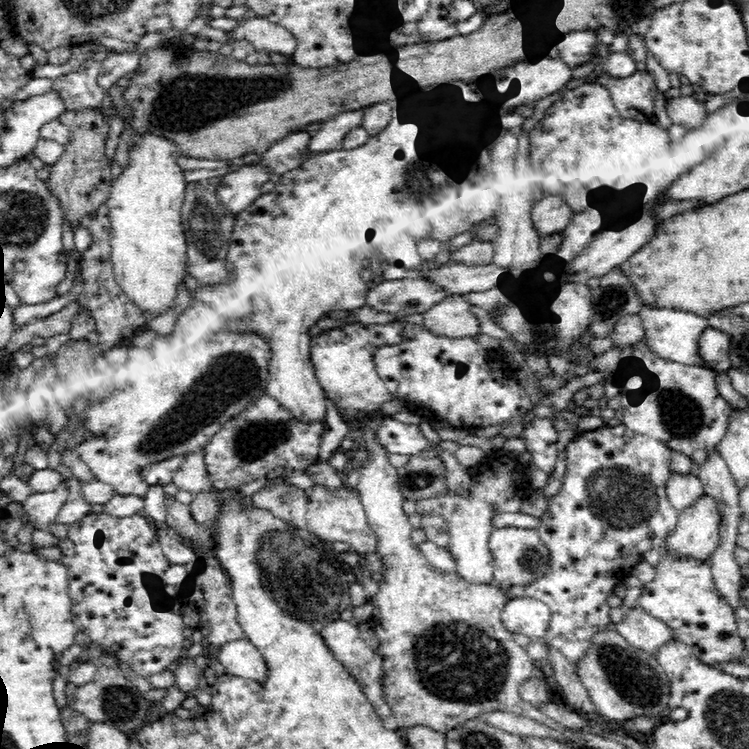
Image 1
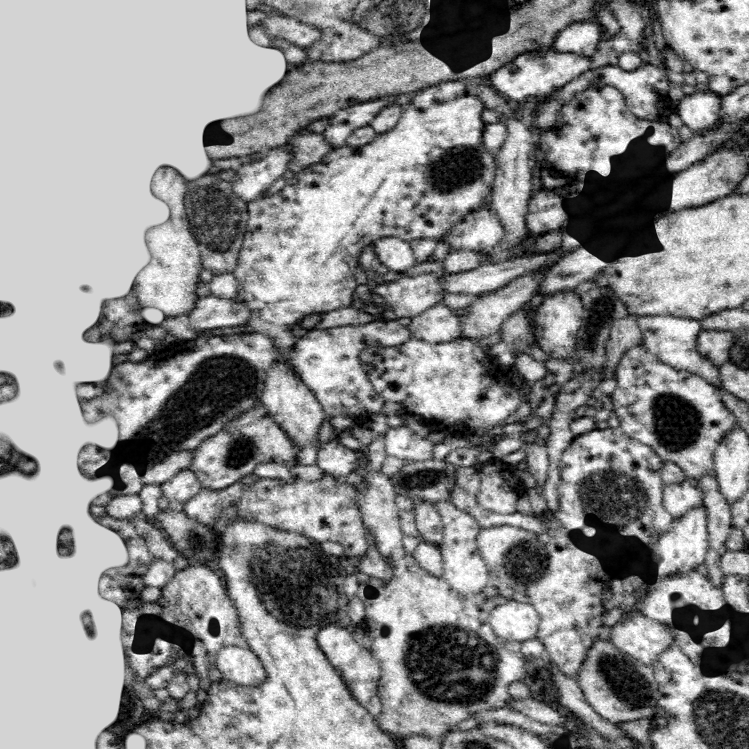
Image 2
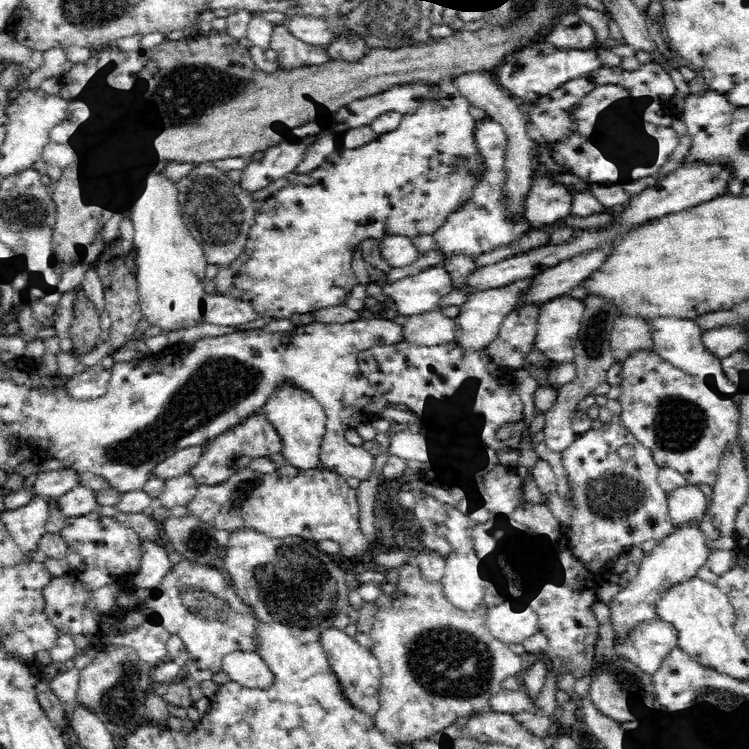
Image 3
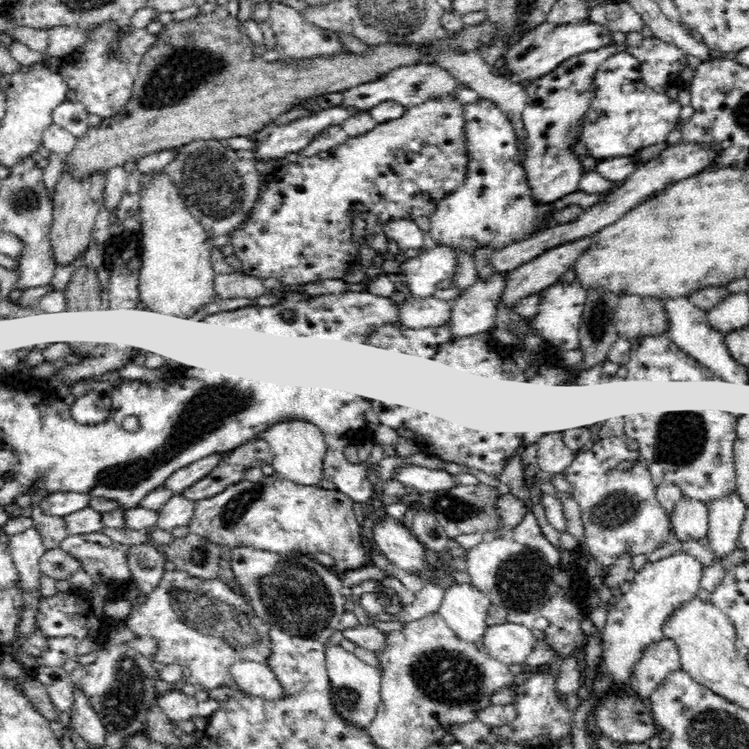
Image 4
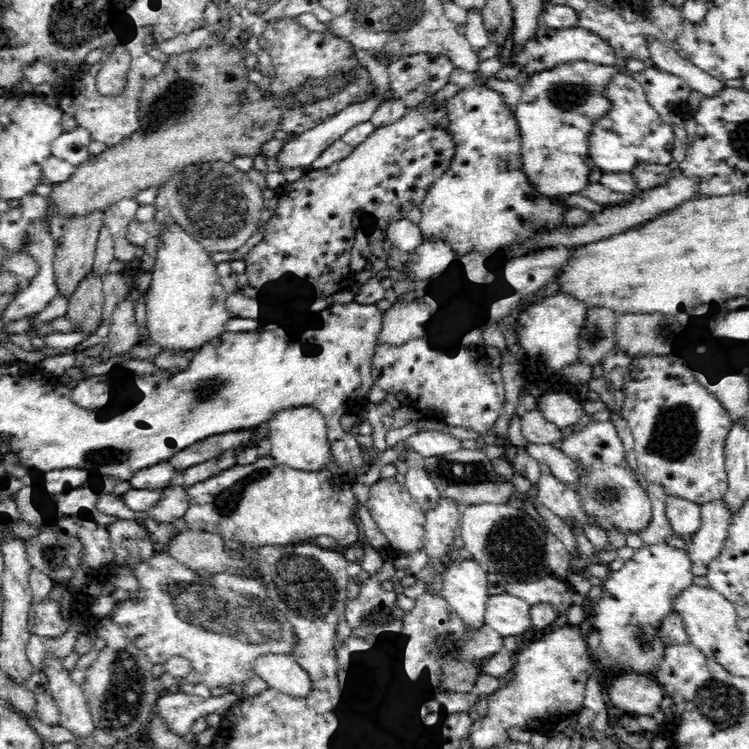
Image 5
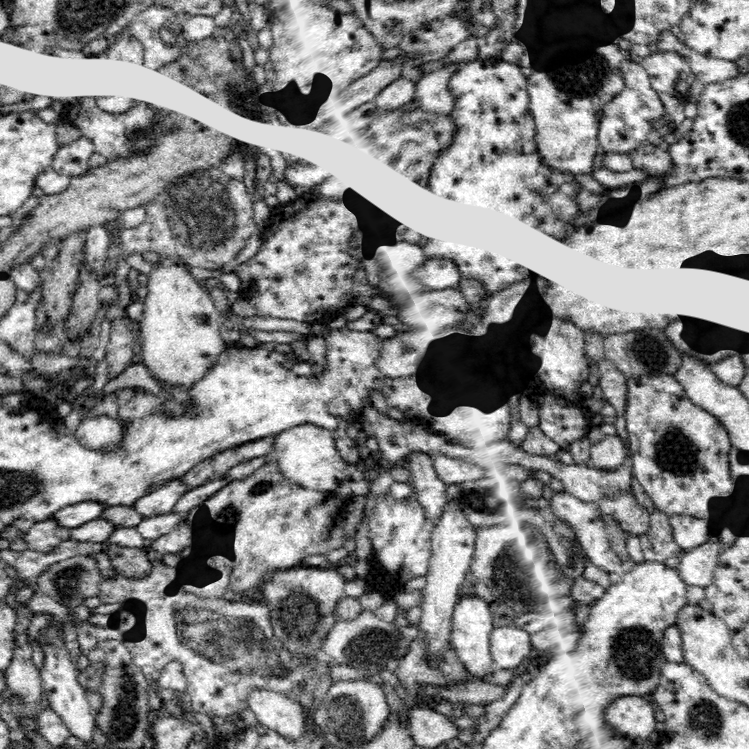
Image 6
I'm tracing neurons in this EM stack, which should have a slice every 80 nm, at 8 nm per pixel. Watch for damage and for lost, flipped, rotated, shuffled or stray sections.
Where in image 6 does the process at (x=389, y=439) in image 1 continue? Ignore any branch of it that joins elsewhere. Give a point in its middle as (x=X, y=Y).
(x=450, y=472)

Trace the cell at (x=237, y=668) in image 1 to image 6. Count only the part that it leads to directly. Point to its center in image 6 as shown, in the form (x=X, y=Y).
(x=282, y=714)

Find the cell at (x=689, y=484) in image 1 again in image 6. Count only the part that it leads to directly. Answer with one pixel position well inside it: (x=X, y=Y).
(x=690, y=532)

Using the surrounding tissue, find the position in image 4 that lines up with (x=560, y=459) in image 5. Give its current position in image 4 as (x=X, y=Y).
(x=572, y=482)

